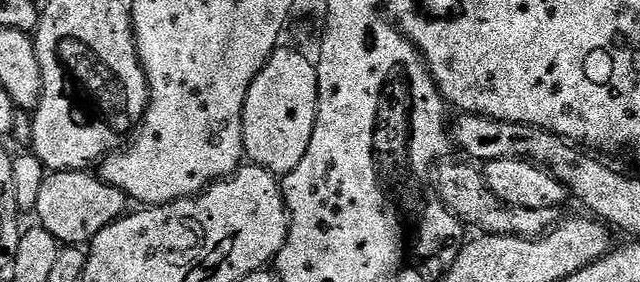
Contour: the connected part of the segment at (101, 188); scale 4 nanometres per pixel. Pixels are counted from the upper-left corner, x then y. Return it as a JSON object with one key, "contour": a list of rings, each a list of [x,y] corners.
{"contour":[[[54,171],[42,180],[36,214],[47,234],[66,247],[82,247],[128,209],[126,194],[90,171]]]}

